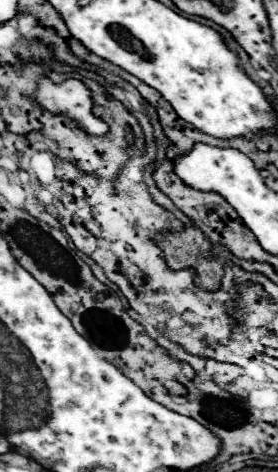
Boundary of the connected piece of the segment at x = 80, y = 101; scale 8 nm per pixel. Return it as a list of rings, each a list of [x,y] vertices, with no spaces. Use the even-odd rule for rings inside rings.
[[[41,77],[33,99],[39,107],[51,111],[53,115],[65,115],[75,121],[85,133],[101,137],[109,133],[109,123],[93,115],[93,95],[91,89],[79,79],[67,79],[63,83],[53,83],[49,77]]]

